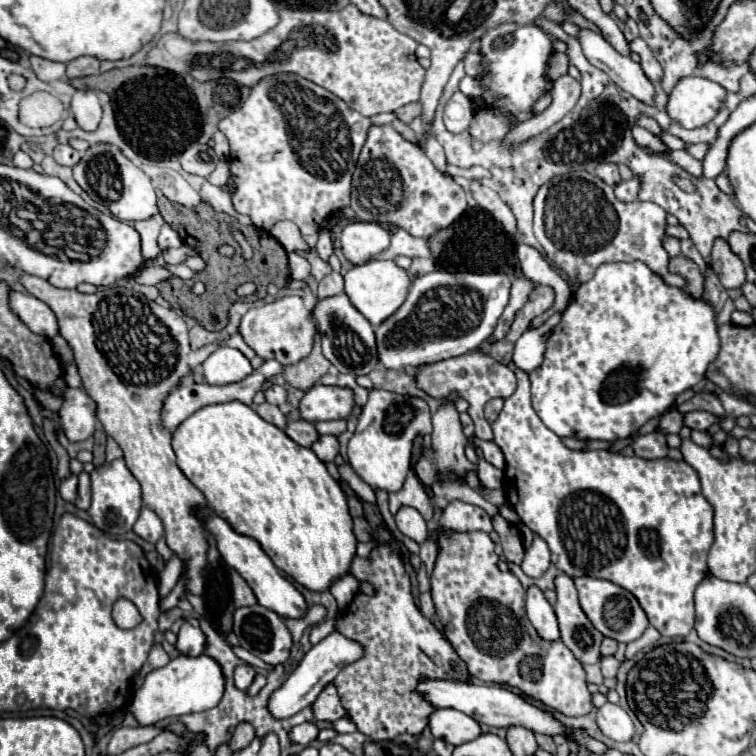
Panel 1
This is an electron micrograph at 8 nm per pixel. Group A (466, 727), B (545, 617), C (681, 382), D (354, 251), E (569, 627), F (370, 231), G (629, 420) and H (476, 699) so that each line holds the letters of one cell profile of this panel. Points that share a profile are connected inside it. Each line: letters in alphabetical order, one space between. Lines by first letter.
A
B
C G
D F
E
H

